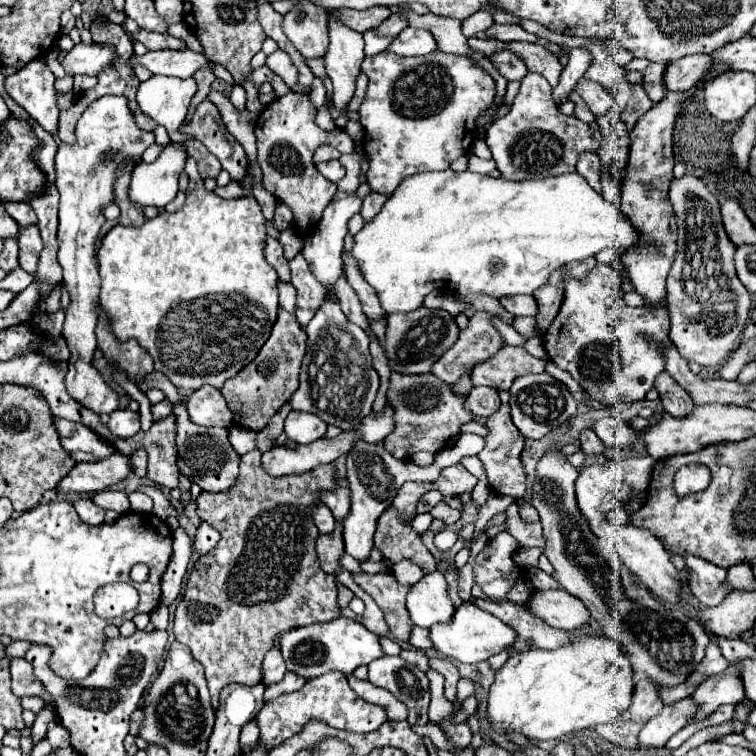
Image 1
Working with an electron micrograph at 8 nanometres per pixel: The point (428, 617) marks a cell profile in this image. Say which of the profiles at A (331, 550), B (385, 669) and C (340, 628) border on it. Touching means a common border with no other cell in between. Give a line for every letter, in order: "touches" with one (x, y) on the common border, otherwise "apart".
A: apart
B: apart
C: apart

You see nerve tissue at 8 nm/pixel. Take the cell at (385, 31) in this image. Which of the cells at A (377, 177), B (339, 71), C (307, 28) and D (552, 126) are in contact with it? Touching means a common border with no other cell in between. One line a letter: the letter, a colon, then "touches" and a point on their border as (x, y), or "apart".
A: touches (376, 54)
B: touches (364, 44)
C: apart
D: apart

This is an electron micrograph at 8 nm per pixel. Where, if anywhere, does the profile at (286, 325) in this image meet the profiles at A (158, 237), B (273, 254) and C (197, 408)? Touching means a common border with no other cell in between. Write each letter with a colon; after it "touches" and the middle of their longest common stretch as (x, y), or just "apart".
A: touches (257, 353)
B: apart
C: touches (226, 402)

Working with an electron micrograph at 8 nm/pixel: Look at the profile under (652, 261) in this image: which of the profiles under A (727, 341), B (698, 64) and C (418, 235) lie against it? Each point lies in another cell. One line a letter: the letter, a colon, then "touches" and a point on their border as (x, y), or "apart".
A: touches (676, 237)
B: touches (680, 91)
C: touches (631, 224)

